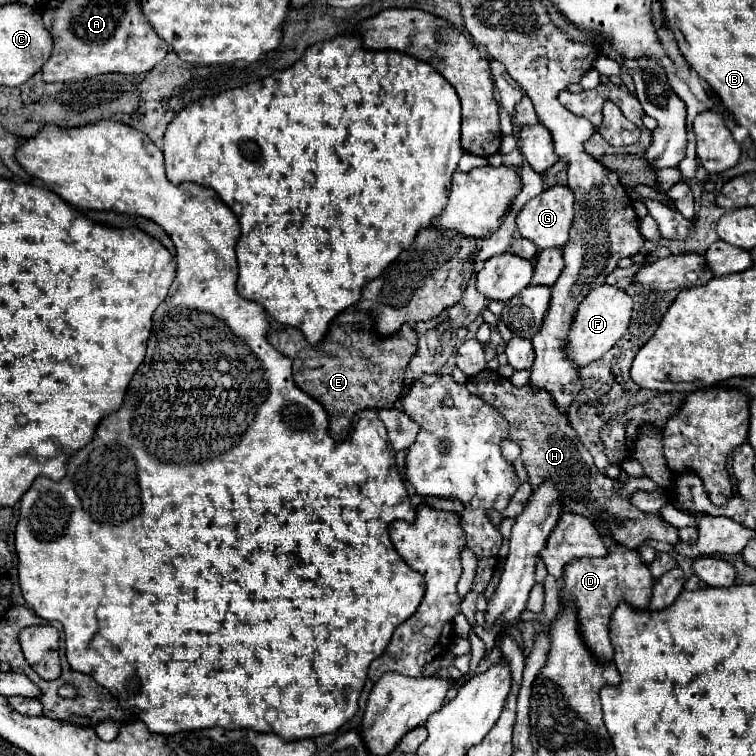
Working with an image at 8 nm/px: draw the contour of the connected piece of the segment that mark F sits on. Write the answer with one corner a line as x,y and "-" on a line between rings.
597,286
595,290
591,290
583,298
573,316
567,336
567,346
563,350
563,354
567,354
567,360
571,360
577,368
585,368
591,362
599,360
625,334
631,320
631,310
633,310
633,300
625,290
613,286

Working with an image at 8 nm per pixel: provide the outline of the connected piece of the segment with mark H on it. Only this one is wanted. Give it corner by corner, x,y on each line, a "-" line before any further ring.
483,370
477,376
471,376
465,386
475,396
481,396
487,404
499,410
509,422
509,438
521,448
521,460
533,490
539,488
539,484
543,482
553,482
561,494
563,510
581,514
591,522
605,522
611,536
627,548
639,548
645,540
661,540
669,544
679,542
675,526
665,524
661,516
639,512
629,502
633,492
653,491
658,488
657,484
647,476
627,476
627,480
621,482
605,474
599,474
599,470
593,464
593,456
587,448
583,448
567,416
557,408
549,392
539,390
531,384
515,388
509,378
499,376
495,370

